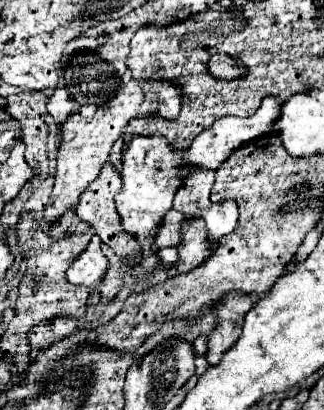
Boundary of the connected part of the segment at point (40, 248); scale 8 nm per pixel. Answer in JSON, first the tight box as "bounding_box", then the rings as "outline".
{"bounding_box":[16,213,92,319],"outline":[[[24,213],[22,221],[18,223],[18,239],[20,247],[24,249],[24,261],[26,261],[26,275],[20,283],[20,295],[18,295],[18,307],[16,313],[38,313],[42,319],[52,319],[58,313],[80,319],[86,315],[86,299],[90,289],[72,285],[66,279],[66,269],[74,261],[74,249],[86,249],[92,239],[92,229],[82,235],[66,235],[64,239],[56,241],[48,237],[46,231],[40,231],[38,225],[32,221],[32,215]]]}

